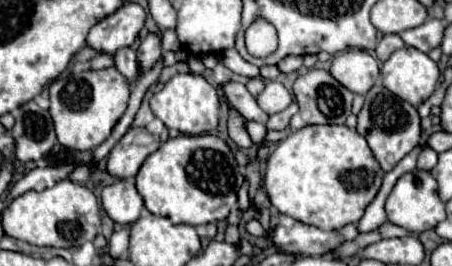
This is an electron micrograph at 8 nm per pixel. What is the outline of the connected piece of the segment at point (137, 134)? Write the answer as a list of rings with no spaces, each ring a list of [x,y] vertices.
[[[131,127],[125,135],[123,135],[123,139],[111,149],[111,153],[109,153],[109,157],[107,157],[107,173],[109,175],[113,175],[113,177],[117,177],[117,179],[127,179],[127,177],[135,177],[137,175],[137,171],[139,171],[139,167],[143,165],[143,161],[153,153],[153,151],[157,151],[159,149],[159,135],[151,135],[147,129],[143,129],[143,127]]]

